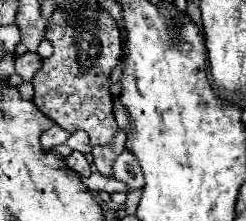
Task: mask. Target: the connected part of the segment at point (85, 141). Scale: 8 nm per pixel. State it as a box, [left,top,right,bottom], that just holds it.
[67,130,91,154]

